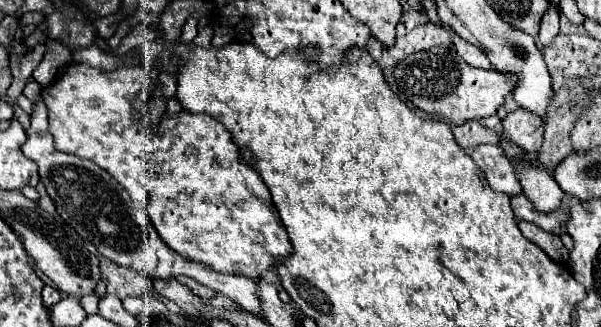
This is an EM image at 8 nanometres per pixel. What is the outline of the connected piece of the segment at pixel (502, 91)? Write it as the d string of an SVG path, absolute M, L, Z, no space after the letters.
M439 46L429 52L405 56L395 66L395 82L405 100L425 112L429 118L441 118L455 126L475 118L493 116L505 102L505 96L513 90L515 80L515 76L505 76L497 70L471 68L453 48L447 50Z

